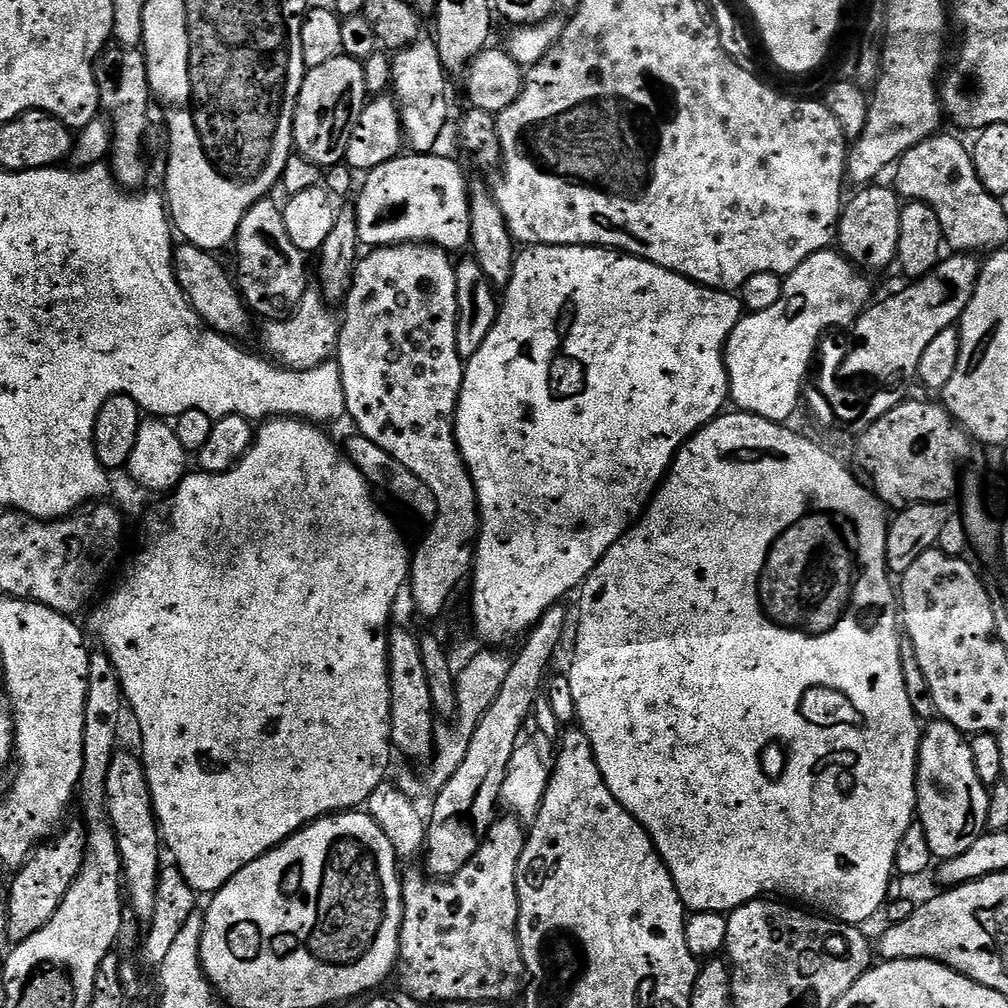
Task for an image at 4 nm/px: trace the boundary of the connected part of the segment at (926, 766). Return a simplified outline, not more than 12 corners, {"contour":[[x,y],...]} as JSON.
{"contour":[[923,729],[916,811],[933,857],[949,860],[988,827],[989,785],[969,737]]}

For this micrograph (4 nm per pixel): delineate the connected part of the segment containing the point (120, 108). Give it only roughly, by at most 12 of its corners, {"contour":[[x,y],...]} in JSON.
{"contour":[[139,47],[96,61],[112,126],[110,167],[125,190],[145,187],[144,139],[154,97]]}

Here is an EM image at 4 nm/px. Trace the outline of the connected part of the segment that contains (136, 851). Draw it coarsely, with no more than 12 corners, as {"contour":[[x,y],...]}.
{"contour":[[117,751],[106,773],[122,884],[154,918],[162,837],[144,761]]}

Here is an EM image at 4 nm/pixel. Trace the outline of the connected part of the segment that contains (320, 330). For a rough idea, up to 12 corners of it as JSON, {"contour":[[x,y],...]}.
{"contour":[[319,291],[270,320],[264,348],[305,372],[333,359],[341,321]]}

